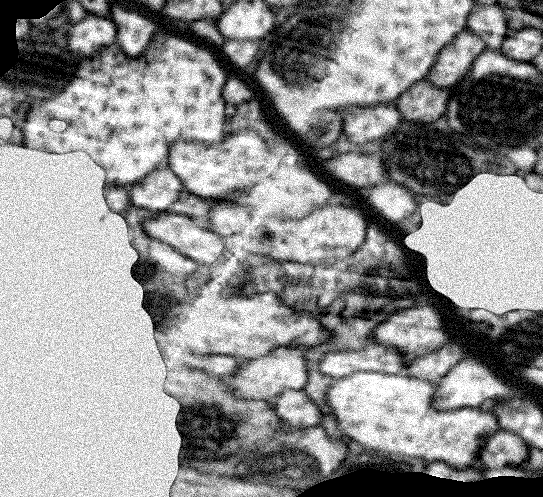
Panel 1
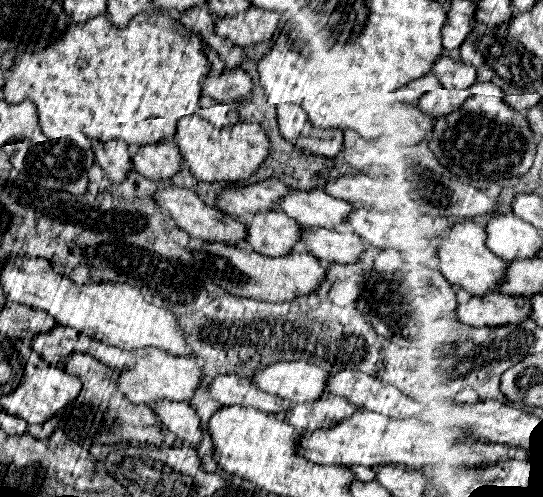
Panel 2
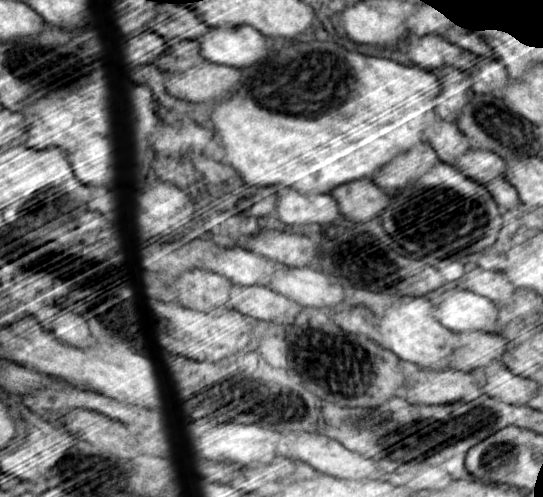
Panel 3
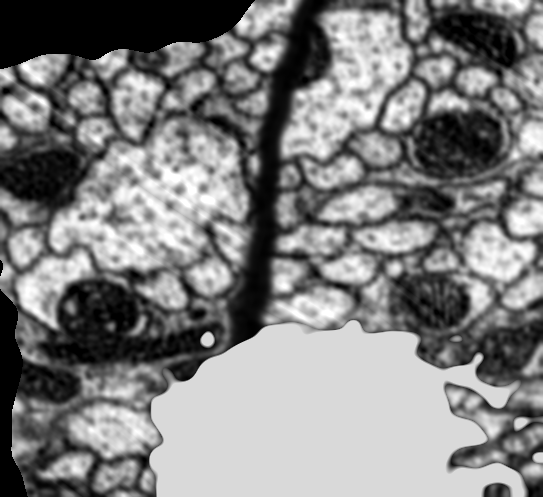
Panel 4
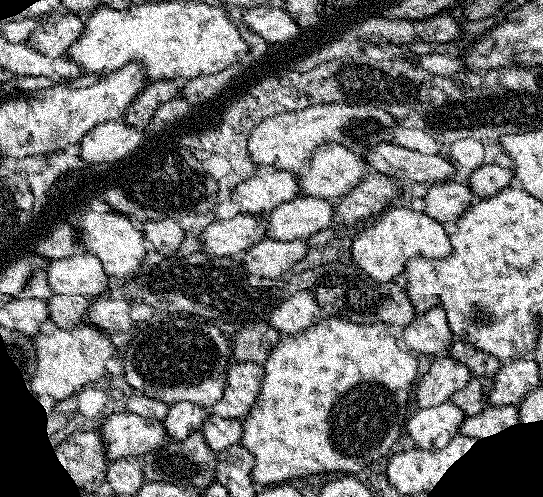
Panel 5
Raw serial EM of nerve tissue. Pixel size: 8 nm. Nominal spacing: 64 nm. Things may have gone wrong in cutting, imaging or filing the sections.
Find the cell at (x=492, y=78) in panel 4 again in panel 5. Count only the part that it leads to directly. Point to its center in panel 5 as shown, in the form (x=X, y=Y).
(x=183, y=418)

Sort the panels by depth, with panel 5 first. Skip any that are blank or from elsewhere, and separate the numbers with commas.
5, 1, 3, 2, 4

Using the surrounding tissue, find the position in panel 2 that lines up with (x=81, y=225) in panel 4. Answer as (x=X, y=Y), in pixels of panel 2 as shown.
(x=44, y=86)

